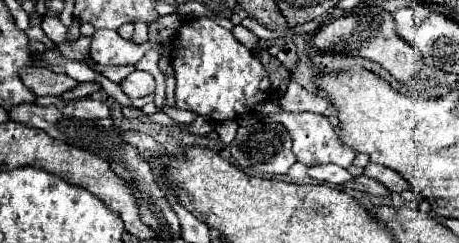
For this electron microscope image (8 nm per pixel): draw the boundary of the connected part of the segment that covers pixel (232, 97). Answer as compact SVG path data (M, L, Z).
M208 17L192 19L178 29L172 65L176 77L176 107L210 117L216 123L252 113L254 107L272 93L268 73L252 51L238 43L232 31L222 29Z

